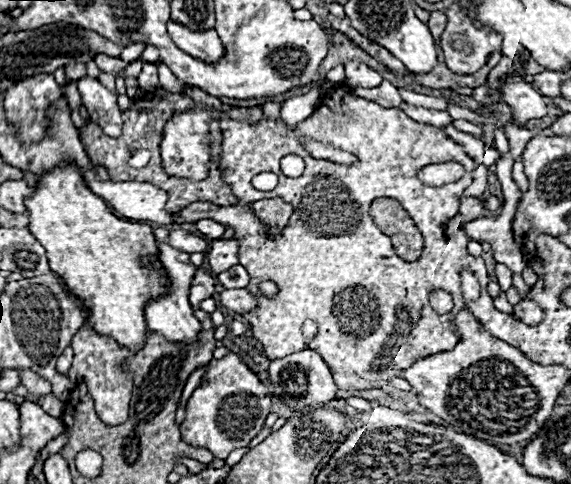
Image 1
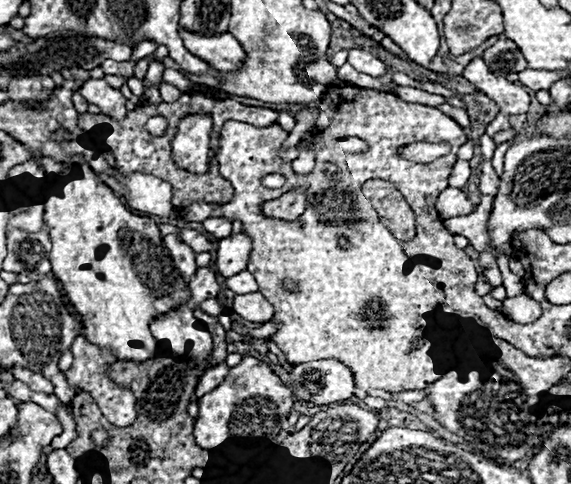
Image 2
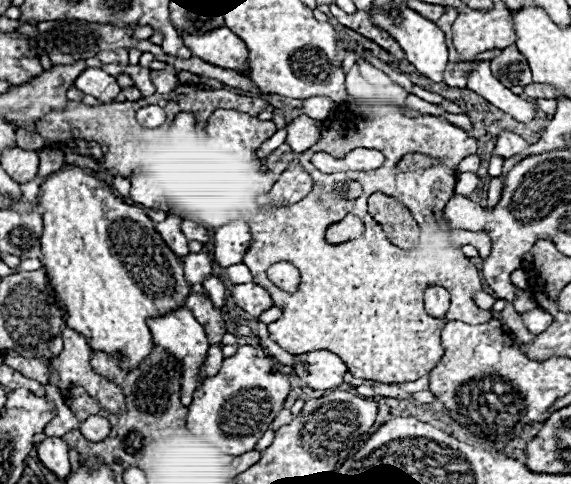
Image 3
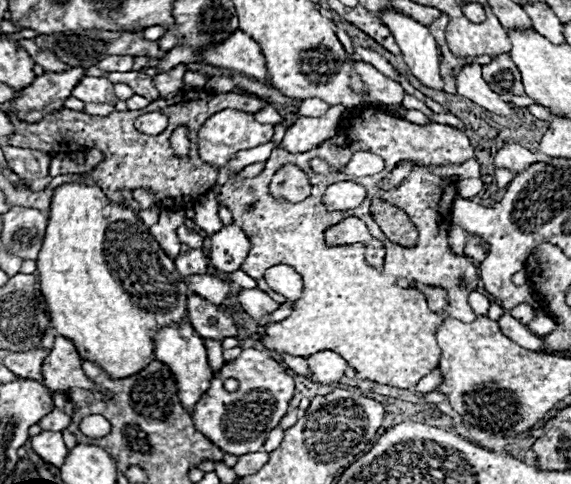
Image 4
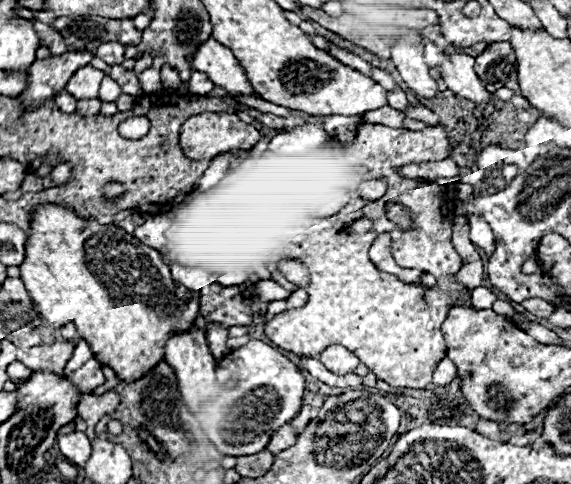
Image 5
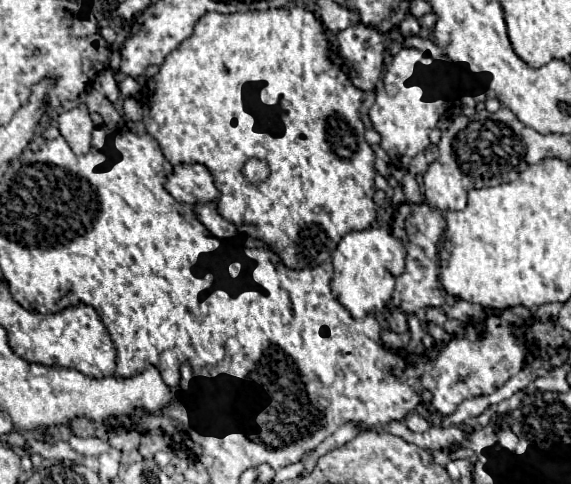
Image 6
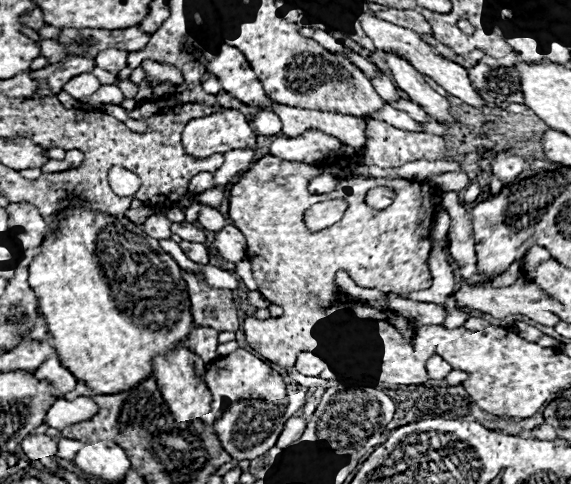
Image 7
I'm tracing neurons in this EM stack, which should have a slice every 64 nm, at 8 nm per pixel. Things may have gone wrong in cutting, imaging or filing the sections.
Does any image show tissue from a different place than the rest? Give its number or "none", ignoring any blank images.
6

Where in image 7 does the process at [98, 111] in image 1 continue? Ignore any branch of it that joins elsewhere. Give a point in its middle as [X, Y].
[83, 86]

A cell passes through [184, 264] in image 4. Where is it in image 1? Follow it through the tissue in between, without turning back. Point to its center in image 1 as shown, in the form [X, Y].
[201, 288]

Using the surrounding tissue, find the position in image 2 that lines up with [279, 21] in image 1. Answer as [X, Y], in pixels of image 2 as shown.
[282, 6]

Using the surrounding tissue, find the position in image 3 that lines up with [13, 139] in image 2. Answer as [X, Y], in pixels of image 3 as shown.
[5, 129]

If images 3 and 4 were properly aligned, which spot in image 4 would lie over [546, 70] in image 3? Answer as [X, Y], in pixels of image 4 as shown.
[538, 79]

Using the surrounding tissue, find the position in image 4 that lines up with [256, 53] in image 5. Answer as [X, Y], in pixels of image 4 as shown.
[283, 46]

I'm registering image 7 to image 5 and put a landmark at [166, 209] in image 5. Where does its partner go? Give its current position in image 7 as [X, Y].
[169, 205]

